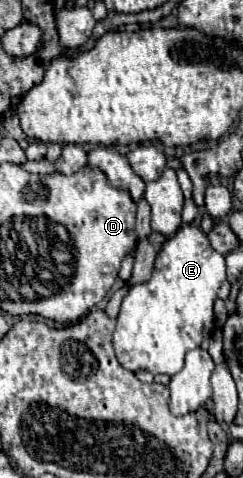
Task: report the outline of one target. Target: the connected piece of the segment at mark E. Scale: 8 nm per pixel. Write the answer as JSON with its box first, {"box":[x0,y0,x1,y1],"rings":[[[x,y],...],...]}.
{"box":[113,225,225,375],"rings":[[[181,225],[181,229],[169,237],[161,249],[161,253],[155,259],[155,269],[149,279],[149,283],[133,285],[123,299],[119,317],[117,317],[117,329],[113,335],[113,347],[115,355],[129,371],[147,369],[153,375],[165,373],[173,375],[181,369],[185,353],[191,349],[197,349],[203,339],[207,339],[215,327],[213,317],[213,303],[217,299],[217,289],[225,281],[225,259],[221,253],[217,253],[211,245],[207,235],[195,227],[195,225]]]}

